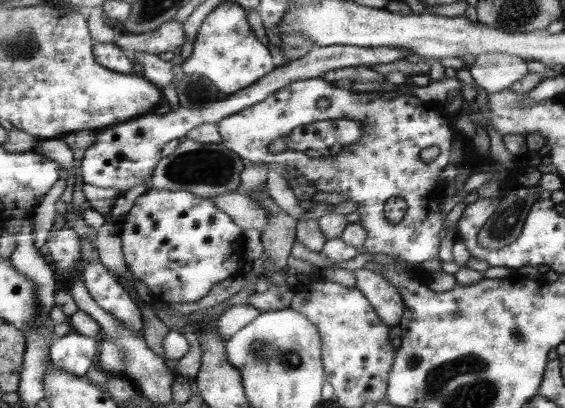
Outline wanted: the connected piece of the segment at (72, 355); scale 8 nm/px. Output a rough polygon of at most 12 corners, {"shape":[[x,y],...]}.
{"shape":[[73,330],[55,338],[50,361],[74,376],[95,367],[99,341]]}

